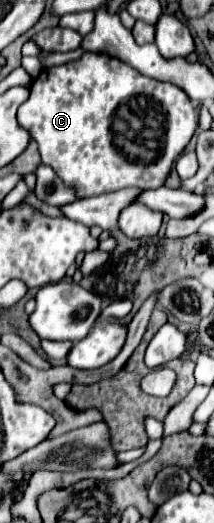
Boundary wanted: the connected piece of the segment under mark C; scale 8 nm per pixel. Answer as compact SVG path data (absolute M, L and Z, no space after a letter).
M86 51L76 61L40 71L32 83L30 97L18 107L18 123L38 143L42 161L50 165L62 181L74 185L82 199L126 187L162 187L172 163L192 139L198 117L192 101L180 87L150 79L128 63L106 53Z

